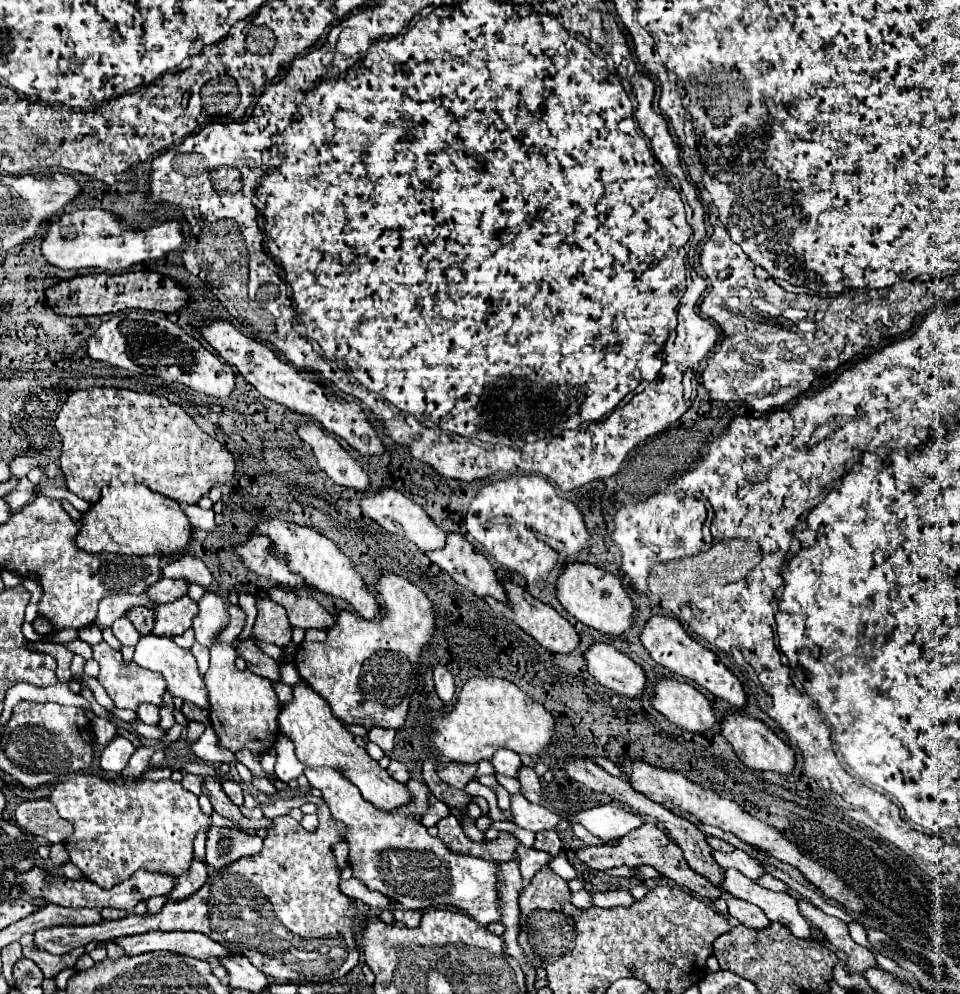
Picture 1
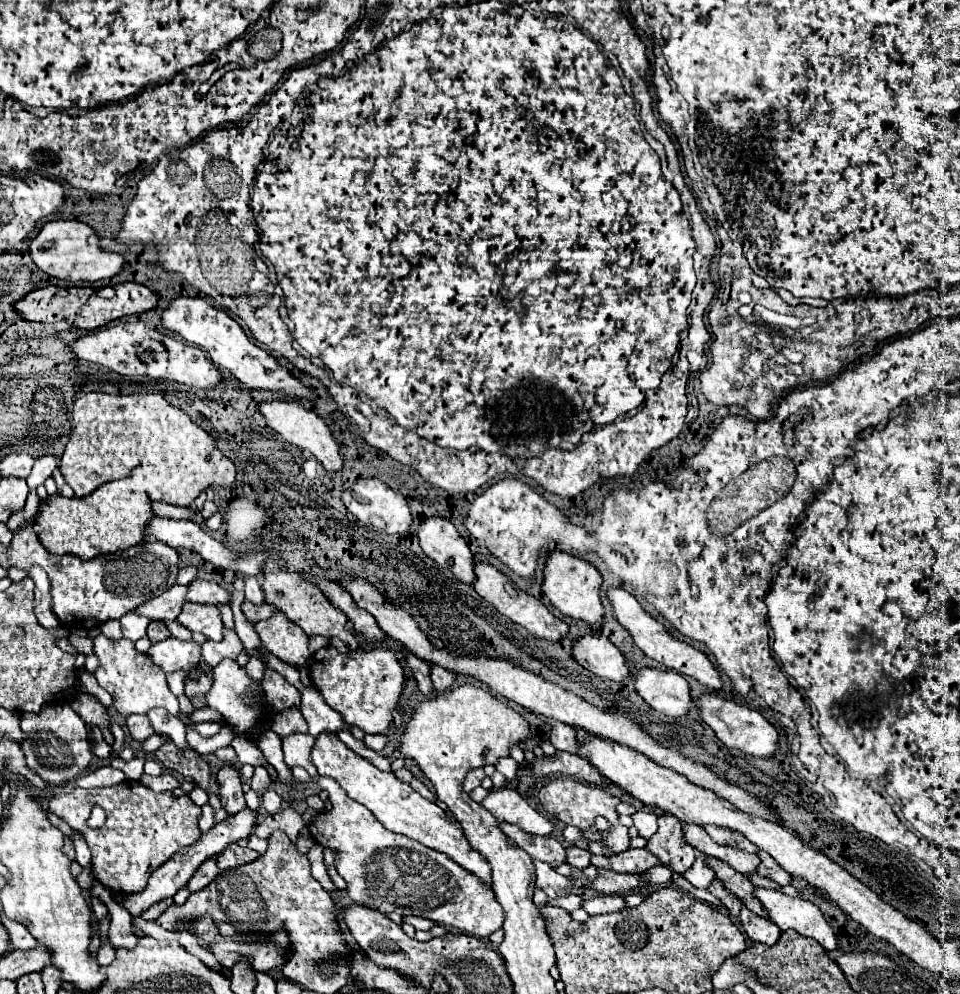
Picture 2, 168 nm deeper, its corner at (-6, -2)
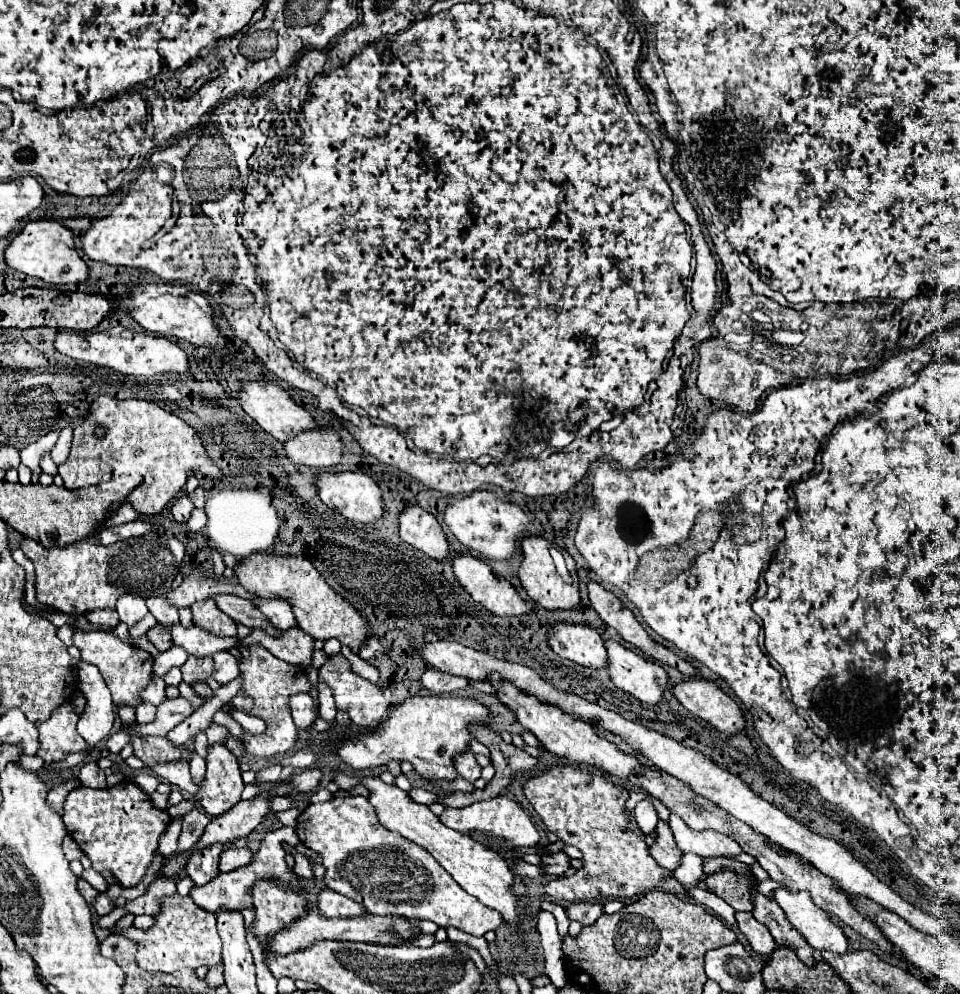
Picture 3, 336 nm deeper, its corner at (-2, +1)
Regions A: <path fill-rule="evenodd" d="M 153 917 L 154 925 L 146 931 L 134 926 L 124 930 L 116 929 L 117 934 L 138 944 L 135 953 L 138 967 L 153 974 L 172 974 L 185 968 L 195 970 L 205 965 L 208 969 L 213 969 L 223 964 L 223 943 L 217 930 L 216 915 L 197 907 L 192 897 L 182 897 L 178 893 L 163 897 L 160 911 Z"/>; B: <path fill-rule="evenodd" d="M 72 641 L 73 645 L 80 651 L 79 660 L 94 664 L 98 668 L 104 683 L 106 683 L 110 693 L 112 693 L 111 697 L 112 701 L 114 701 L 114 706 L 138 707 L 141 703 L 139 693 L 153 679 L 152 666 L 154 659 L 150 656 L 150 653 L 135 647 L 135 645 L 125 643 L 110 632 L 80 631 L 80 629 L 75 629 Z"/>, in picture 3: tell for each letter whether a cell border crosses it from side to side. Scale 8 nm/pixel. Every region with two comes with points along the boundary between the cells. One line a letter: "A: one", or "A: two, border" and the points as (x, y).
A: one
B: one

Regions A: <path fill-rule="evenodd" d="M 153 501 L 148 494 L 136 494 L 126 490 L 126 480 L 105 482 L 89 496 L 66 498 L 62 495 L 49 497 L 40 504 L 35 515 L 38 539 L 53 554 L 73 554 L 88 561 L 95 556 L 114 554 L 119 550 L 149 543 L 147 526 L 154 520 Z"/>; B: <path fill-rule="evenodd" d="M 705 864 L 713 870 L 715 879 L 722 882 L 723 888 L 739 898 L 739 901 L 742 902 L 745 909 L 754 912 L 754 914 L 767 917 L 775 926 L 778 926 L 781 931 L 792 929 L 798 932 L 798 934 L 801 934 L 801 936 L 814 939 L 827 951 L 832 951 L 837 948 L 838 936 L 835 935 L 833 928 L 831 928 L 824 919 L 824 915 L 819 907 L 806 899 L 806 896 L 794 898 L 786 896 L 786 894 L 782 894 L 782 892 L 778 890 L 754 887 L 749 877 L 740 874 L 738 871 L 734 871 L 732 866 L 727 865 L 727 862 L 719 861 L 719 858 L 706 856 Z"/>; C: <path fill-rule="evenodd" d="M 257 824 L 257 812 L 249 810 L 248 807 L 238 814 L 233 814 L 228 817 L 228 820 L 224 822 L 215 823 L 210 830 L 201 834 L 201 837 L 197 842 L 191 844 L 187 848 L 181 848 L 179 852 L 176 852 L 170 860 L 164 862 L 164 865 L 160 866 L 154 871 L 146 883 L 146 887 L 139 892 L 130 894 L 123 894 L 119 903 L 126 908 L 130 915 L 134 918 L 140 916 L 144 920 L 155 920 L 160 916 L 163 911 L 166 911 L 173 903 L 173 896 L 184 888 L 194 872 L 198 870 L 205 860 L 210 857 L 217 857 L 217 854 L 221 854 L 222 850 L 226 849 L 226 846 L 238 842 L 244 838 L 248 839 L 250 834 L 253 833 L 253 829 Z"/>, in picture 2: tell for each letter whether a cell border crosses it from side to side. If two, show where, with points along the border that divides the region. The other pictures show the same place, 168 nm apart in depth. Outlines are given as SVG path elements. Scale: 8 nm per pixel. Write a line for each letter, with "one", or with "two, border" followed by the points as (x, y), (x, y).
A: one
B: two, border (755, 887), (753, 894), (767, 913), (767, 916)
C: two, border (171, 898), (156, 901), (141, 915)

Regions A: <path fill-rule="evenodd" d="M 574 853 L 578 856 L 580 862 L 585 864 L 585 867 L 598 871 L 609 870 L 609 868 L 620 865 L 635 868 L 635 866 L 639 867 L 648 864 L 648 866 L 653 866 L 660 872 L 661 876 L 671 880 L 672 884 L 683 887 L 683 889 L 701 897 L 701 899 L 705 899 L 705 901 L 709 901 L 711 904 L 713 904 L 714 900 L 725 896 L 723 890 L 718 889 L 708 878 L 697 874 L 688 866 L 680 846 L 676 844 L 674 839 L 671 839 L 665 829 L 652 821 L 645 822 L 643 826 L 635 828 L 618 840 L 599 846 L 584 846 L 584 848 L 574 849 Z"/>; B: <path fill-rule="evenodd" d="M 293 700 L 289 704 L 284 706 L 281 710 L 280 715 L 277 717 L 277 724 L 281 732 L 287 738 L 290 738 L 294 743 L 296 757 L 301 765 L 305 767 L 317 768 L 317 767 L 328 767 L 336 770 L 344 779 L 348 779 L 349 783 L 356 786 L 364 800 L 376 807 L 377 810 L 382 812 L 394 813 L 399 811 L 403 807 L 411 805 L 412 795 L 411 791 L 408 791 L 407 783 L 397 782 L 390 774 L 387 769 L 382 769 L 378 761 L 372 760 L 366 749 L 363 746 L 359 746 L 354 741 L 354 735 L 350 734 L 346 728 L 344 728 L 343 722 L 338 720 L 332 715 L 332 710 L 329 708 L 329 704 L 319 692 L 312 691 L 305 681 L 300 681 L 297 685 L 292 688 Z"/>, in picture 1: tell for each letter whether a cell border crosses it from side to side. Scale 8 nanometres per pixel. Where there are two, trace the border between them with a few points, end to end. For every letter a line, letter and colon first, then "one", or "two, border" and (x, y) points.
A: one
B: one

